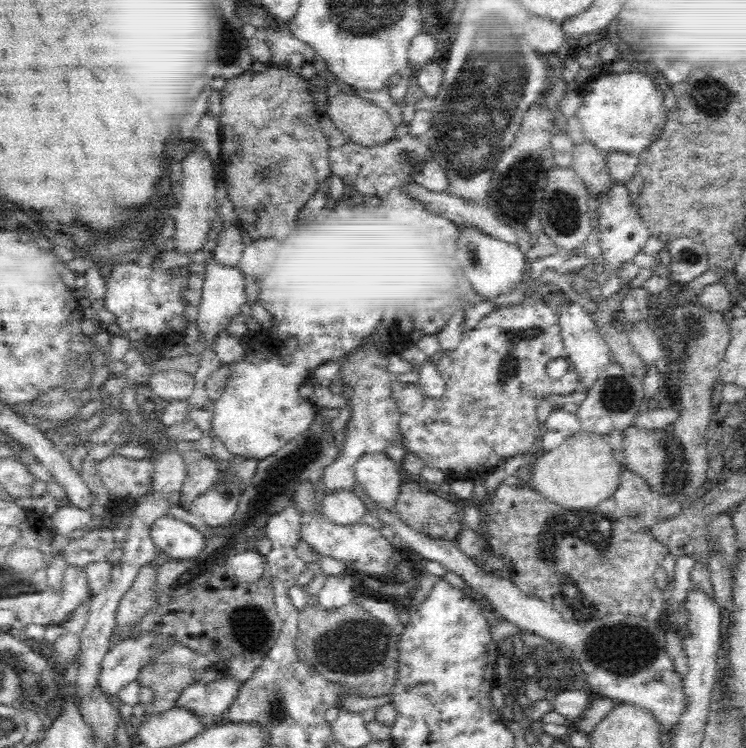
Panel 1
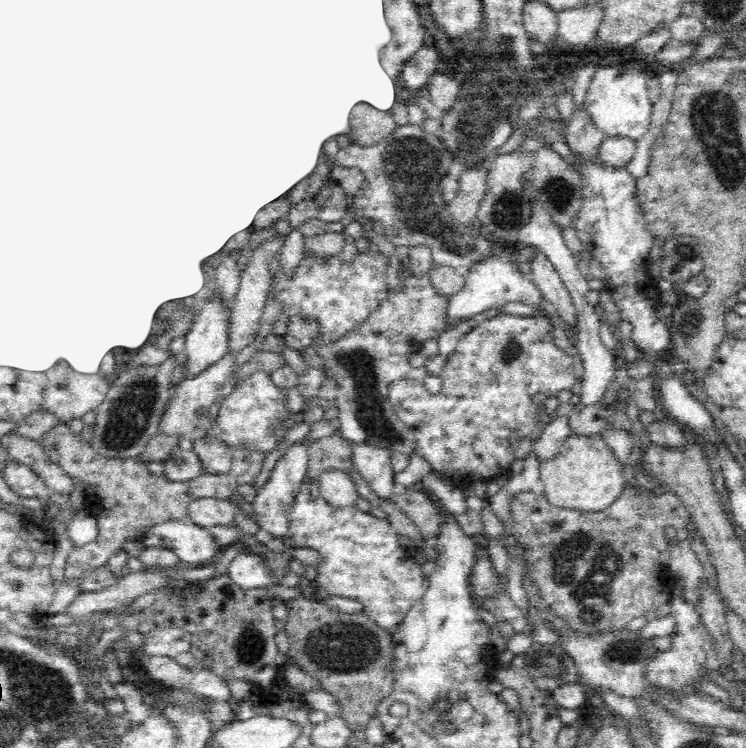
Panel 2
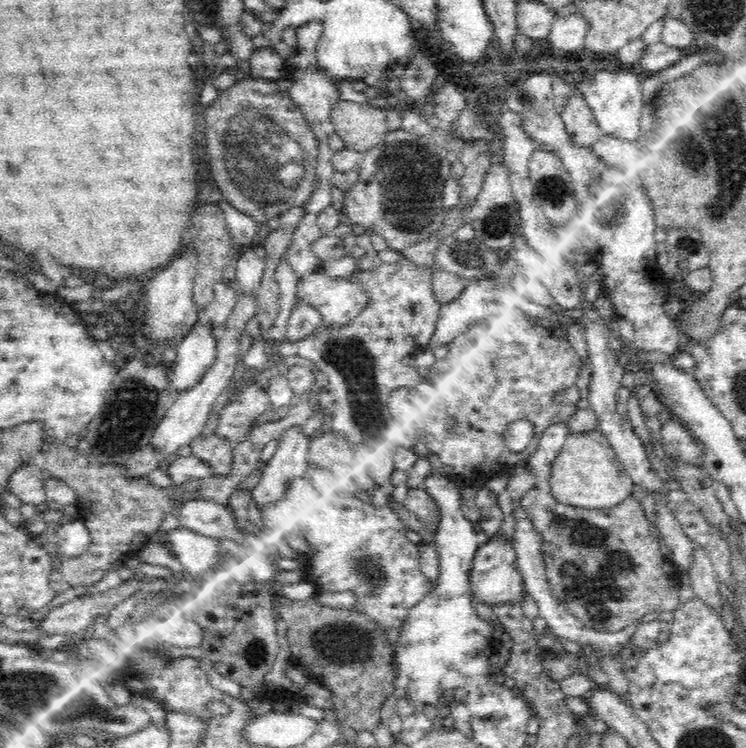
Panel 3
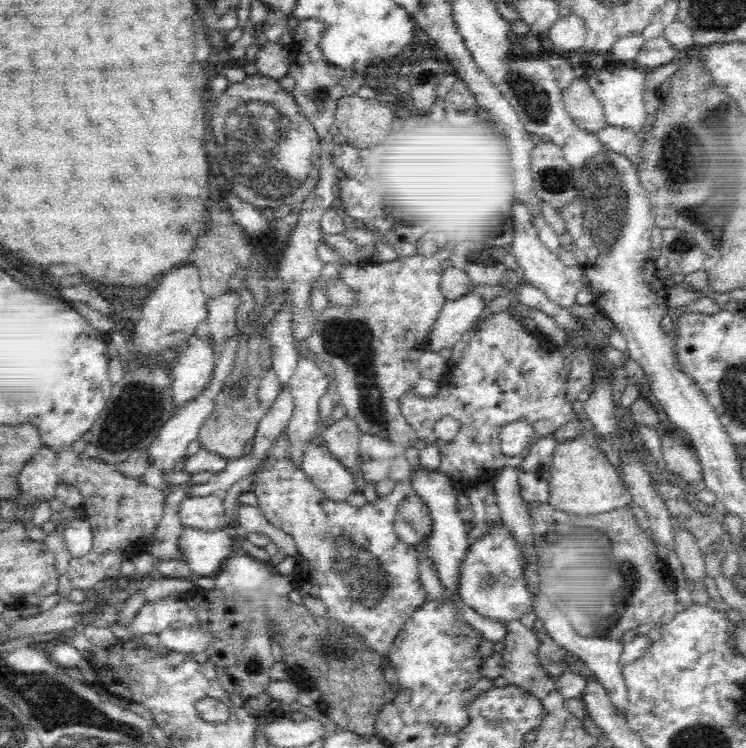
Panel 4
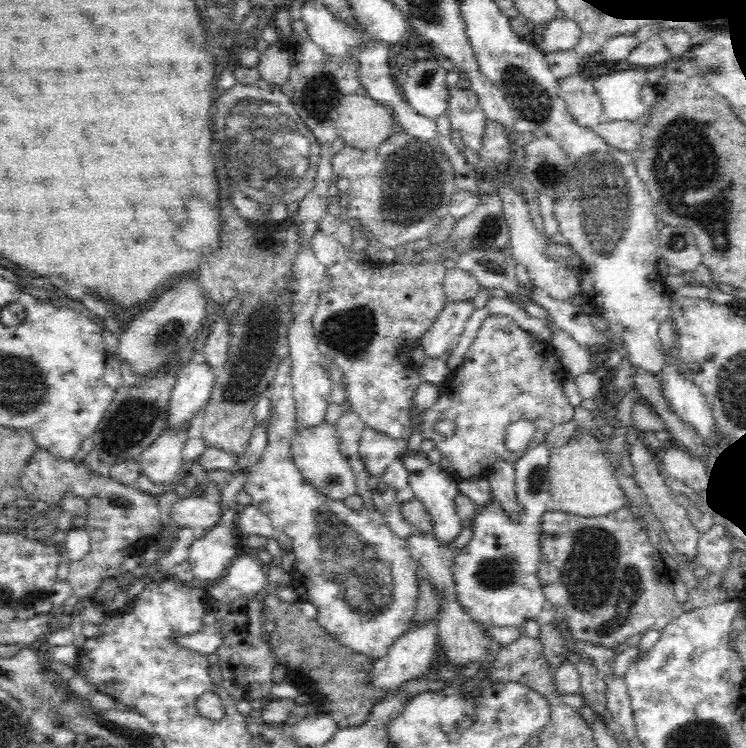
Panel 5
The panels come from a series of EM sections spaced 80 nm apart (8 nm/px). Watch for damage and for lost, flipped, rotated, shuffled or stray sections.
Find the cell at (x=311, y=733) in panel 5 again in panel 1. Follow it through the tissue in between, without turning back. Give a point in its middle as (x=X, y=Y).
(x=227, y=740)

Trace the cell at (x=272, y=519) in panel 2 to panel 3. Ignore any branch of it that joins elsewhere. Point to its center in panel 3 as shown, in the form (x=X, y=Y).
(x=292, y=448)

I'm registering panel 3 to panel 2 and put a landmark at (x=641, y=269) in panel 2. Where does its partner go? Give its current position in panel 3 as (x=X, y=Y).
(x=646, y=265)

